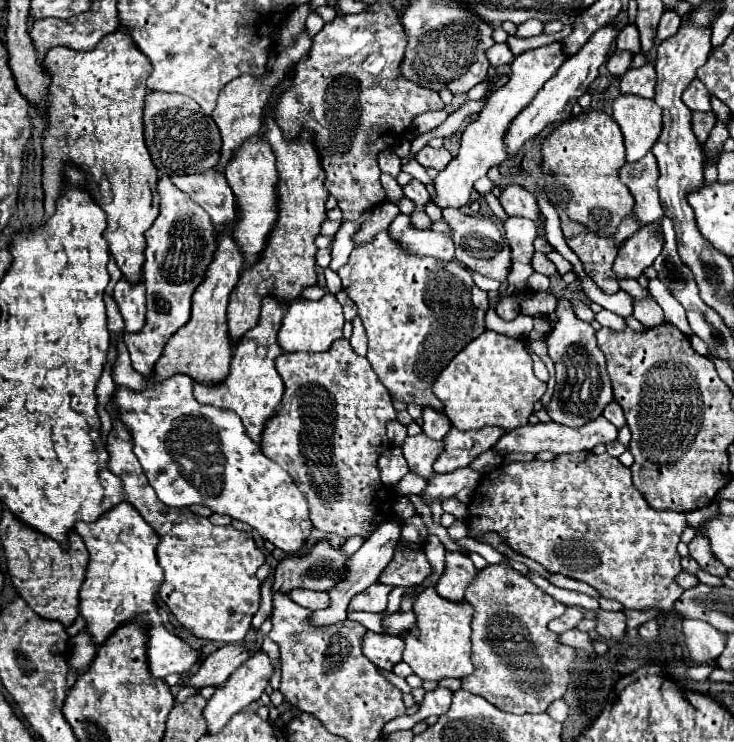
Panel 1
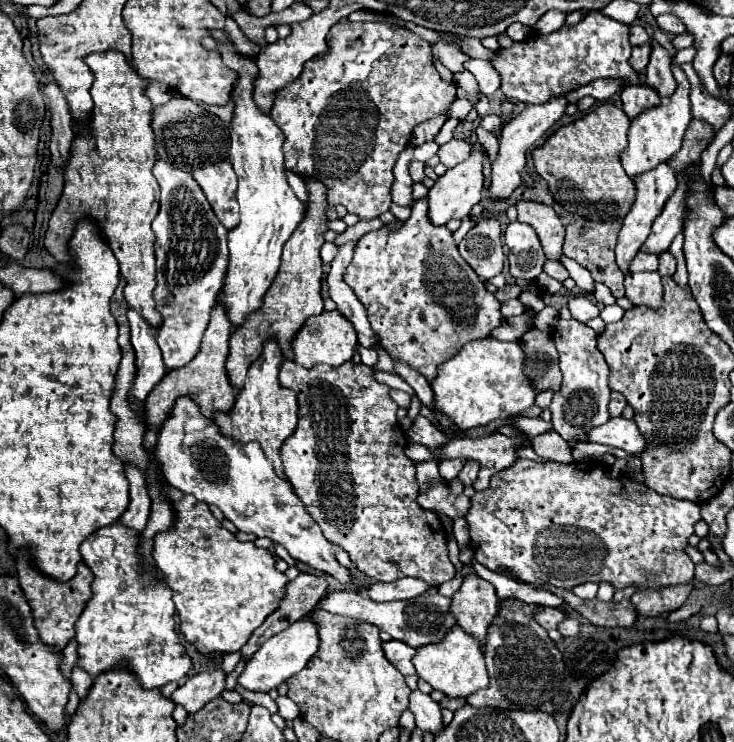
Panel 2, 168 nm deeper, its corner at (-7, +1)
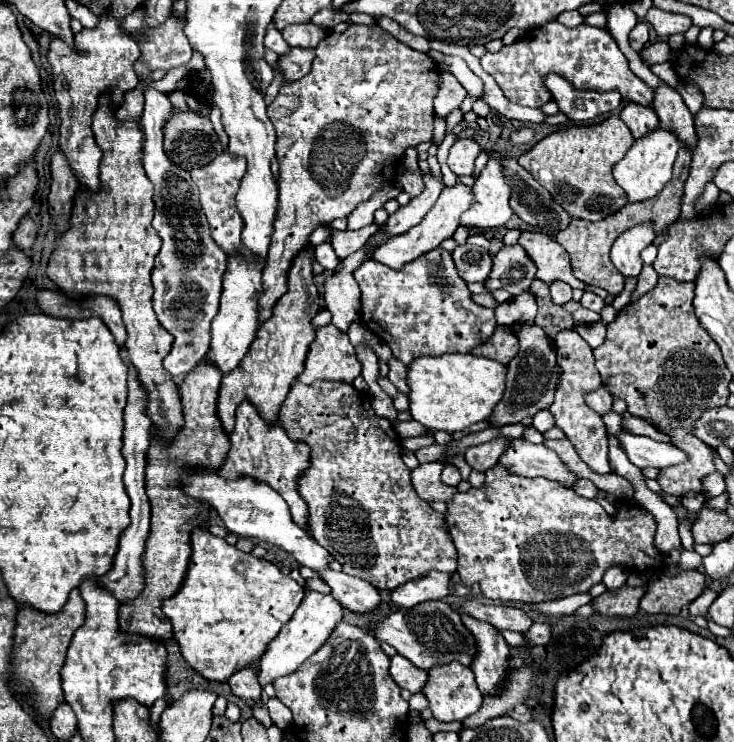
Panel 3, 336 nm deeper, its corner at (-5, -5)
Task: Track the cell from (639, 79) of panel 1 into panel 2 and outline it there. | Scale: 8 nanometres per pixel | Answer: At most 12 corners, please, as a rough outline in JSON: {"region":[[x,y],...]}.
{"region":[[648,85],[622,89],[622,109],[630,119],[656,105],[660,95]]}

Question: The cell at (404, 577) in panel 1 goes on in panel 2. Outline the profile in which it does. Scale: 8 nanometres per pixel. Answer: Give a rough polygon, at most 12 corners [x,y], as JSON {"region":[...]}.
{"region":[[304,369],[284,475],[376,581],[450,581],[390,387]]}

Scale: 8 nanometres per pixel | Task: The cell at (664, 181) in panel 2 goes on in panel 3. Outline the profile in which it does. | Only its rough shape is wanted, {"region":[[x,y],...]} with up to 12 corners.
{"region":[[654,223],[624,231],[610,259],[624,277],[638,277],[640,251],[654,239]]}

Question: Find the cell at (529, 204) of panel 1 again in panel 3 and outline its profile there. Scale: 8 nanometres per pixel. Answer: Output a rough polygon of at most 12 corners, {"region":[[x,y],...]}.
{"region":[[522,231],[518,243],[534,259],[544,283],[566,281],[574,289],[606,290],[574,277],[570,257],[550,235]]}

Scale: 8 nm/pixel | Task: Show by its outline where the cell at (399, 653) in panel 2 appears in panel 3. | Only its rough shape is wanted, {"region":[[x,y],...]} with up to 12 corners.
{"region":[[402,655],[390,661],[390,675],[410,693],[422,691],[428,673]]}

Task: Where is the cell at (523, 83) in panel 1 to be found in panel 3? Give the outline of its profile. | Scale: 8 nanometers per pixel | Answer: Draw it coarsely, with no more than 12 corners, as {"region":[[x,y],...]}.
{"region":[[444,187],[416,227],[372,257],[400,269],[452,237],[474,203],[472,187]]}

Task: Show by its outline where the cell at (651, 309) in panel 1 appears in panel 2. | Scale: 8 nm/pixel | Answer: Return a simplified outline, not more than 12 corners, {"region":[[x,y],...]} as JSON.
{"region":[[658,271],[626,275],[626,297],[634,305],[660,307]]}

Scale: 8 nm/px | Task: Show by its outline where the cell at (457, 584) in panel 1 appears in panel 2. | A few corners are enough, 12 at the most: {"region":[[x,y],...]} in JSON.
{"region":[[476,573],[452,595],[452,615],[484,649],[496,589]]}

